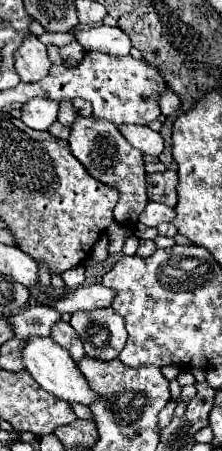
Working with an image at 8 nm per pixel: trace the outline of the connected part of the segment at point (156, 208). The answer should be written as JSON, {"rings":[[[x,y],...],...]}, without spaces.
{"rings":[[[150,201],[146,205],[146,209],[142,211],[142,215],[140,215],[140,223],[148,225],[148,227],[156,227],[160,223],[172,221],[174,217],[176,217],[176,213],[174,213],[172,207],[166,207],[164,203],[152,203]]]}

